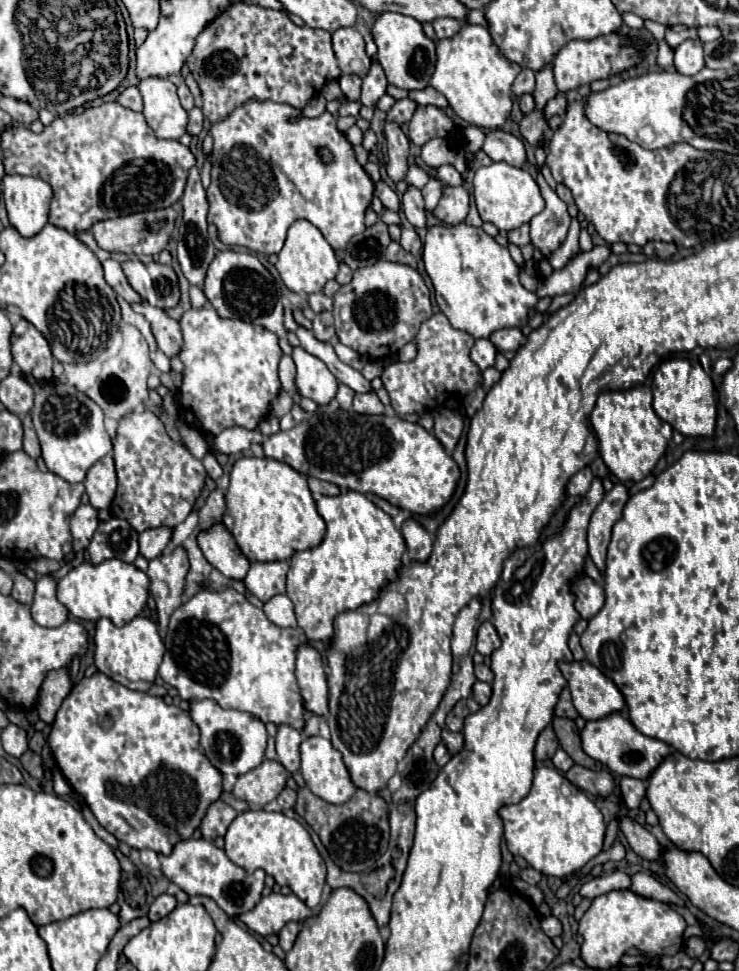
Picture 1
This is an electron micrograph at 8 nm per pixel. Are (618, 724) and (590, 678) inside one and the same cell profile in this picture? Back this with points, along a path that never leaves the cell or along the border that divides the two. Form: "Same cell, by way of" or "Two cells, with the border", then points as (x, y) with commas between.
Two cells, with the border (587, 721), (601, 720), (601, 718), (606, 718), (607, 716), (610, 716), (614, 713), (625, 713)

